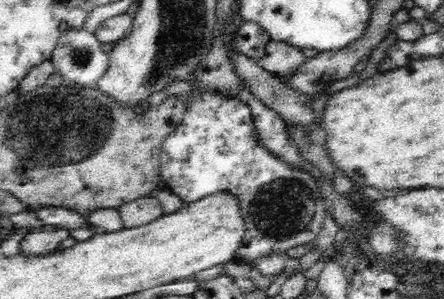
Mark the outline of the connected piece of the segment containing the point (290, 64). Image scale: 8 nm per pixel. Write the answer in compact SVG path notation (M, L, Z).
M274 40L266 44L265 56L256 60L263 69L281 78L289 78L306 62L302 49Z

